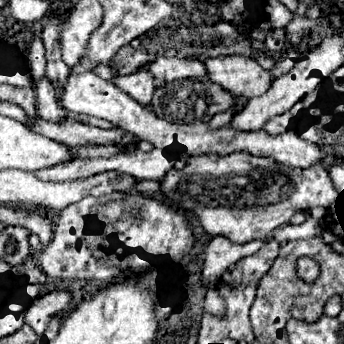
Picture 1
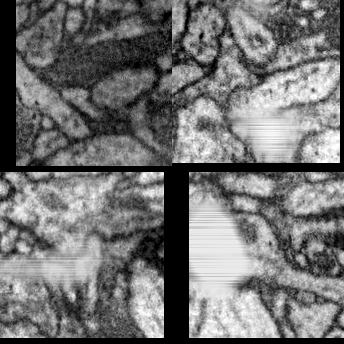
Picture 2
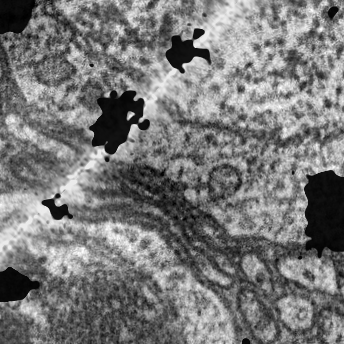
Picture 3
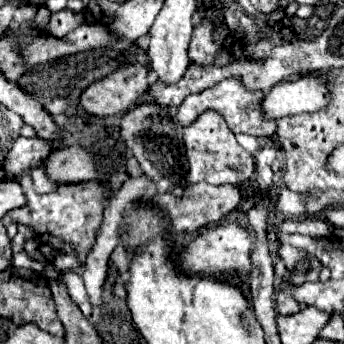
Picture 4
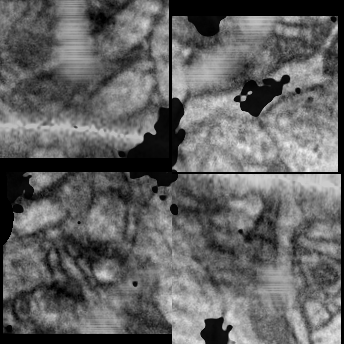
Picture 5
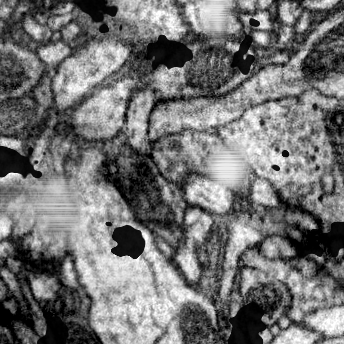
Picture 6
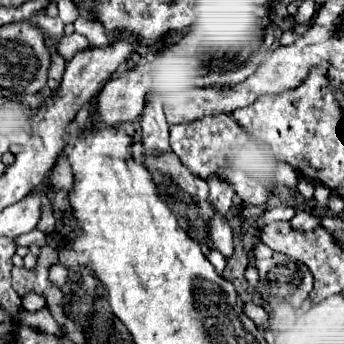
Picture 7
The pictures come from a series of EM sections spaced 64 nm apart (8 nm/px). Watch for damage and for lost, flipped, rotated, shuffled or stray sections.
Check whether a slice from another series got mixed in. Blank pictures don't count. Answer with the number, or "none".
3

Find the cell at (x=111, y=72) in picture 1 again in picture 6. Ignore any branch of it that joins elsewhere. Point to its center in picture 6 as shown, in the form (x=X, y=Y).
(x=191, y=152)

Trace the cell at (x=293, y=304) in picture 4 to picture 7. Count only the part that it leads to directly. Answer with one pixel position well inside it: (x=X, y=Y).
(x=284, y=317)

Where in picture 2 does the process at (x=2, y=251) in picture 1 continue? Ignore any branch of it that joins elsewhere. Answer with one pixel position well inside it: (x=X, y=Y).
(x=320, y=255)

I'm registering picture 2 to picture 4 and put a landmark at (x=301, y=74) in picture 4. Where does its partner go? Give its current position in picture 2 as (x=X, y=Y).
(x=296, y=65)

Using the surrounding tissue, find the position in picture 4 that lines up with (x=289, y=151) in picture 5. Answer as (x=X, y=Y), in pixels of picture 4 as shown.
(x=285, y=129)

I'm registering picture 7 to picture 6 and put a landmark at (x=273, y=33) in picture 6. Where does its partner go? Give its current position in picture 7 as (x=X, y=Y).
(x=284, y=12)

